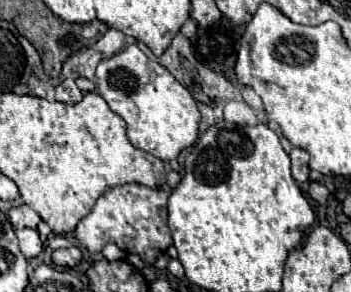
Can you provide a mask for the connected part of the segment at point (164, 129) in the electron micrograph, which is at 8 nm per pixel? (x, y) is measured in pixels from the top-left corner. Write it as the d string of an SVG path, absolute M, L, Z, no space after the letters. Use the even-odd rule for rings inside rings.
M137 44L127 46L119 54L101 60L97 66L97 94L105 98L111 110L115 110L127 122L127 138L135 148L153 154L159 160L173 160L177 154L191 146L199 136L201 114L191 92L181 86L169 70L149 60ZM143 62L143 80L137 64Z

